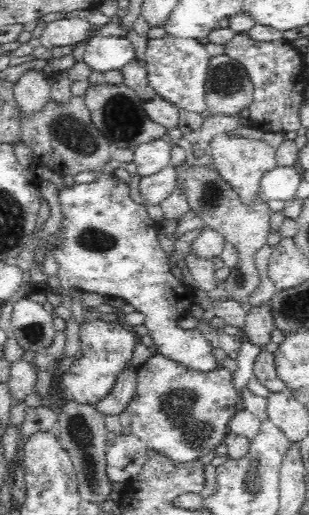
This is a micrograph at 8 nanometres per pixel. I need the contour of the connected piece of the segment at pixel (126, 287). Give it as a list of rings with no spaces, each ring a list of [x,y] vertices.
[[[101,171],[97,179],[90,183],[63,187],[58,197],[62,208],[62,221],[54,235],[62,237],[62,243],[54,249],[52,255],[59,265],[57,275],[60,278],[60,287],[64,290],[78,287],[82,292],[123,299],[125,303],[132,305],[135,311],[145,316],[143,325],[148,328],[148,335],[158,348],[157,353],[202,373],[218,367],[219,363],[212,354],[214,347],[208,339],[198,329],[184,330],[177,325],[178,320],[187,314],[186,304],[189,303],[193,290],[170,272],[167,253],[158,242],[159,231],[154,227],[154,220],[148,217],[146,207],[132,201],[130,185],[121,181],[112,172]]]

